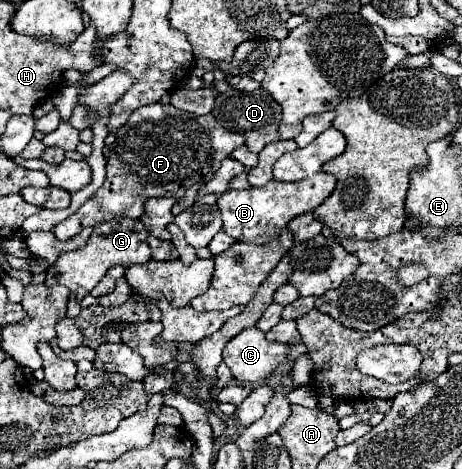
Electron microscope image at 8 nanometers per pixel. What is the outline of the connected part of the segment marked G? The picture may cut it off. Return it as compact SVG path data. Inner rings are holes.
M112 219L106 221L102 225L98 225L90 237L90 241L86 243L86 247L70 251L66 255L60 255L56 259L56 263L52 263L46 271L46 287L54 287L54 285L64 285L68 287L78 301L82 301L106 275L106 271L114 265L142 265L148 263L152 257L152 251L146 243L146 235L148 231L144 229L140 219Z

